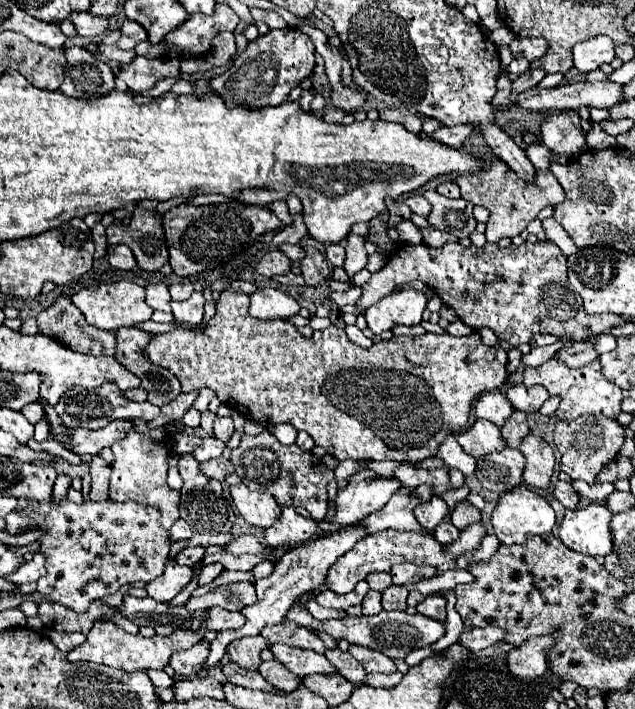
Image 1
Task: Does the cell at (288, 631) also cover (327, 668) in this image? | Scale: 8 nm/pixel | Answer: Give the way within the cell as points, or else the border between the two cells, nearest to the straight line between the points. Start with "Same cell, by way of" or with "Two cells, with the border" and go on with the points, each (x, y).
Two cells, with the border (268, 645), (276, 643), (287, 644), (287, 646), (304, 648), (305, 650), (312, 650), (317, 654), (325, 655)

